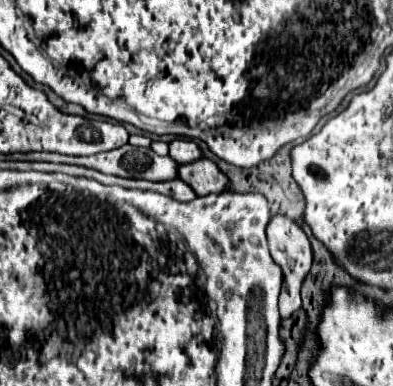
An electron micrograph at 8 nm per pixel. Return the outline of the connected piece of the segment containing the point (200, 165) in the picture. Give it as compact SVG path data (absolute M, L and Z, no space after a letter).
M197 159L189 165L179 165L177 171L179 171L179 179L191 185L197 195L221 193L227 189L227 177L209 159Z

